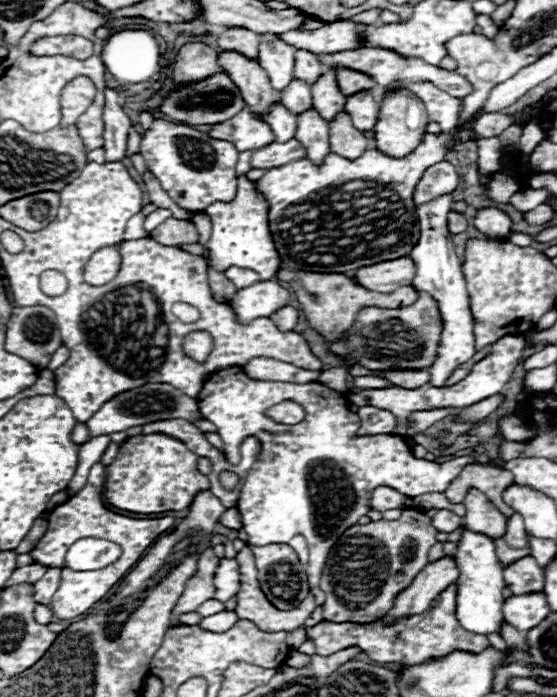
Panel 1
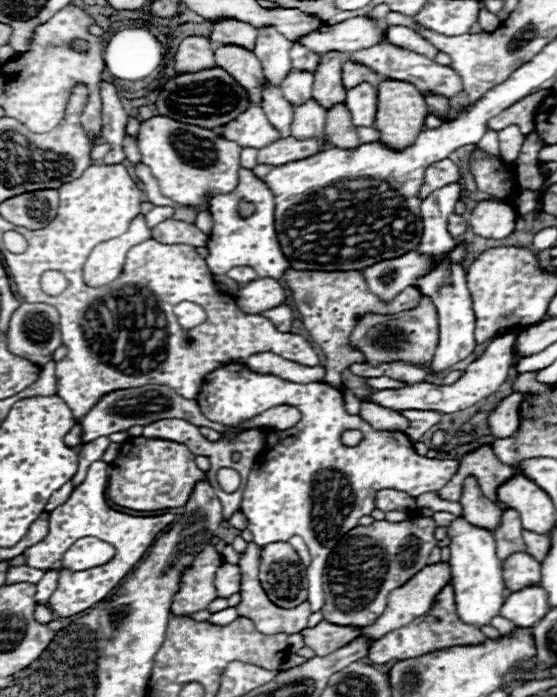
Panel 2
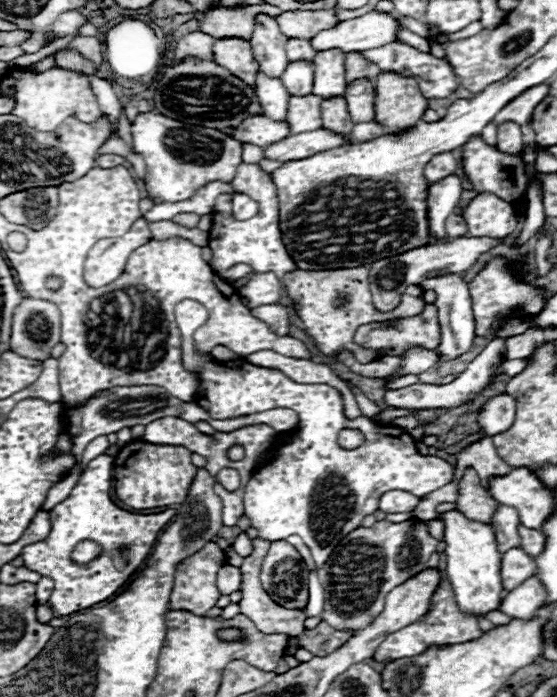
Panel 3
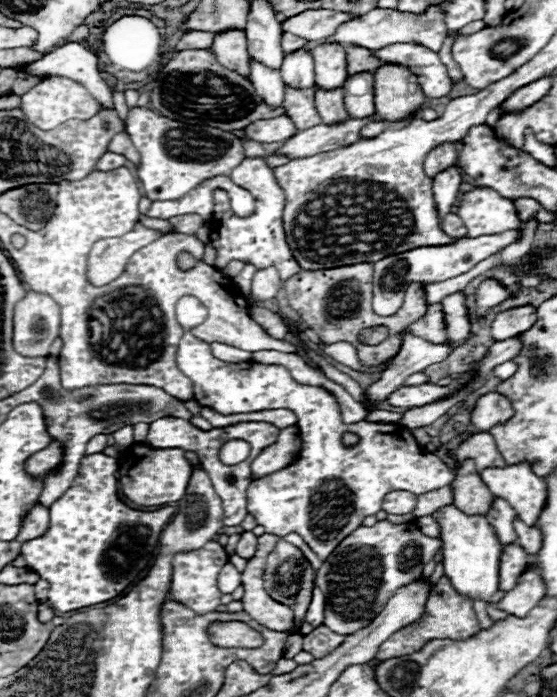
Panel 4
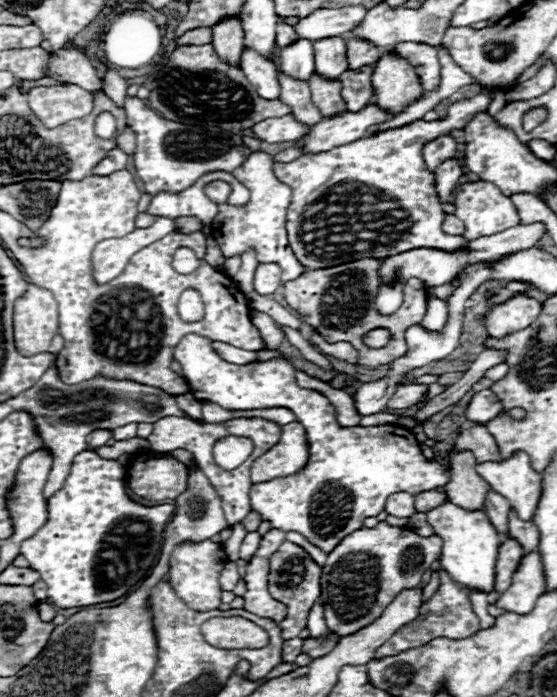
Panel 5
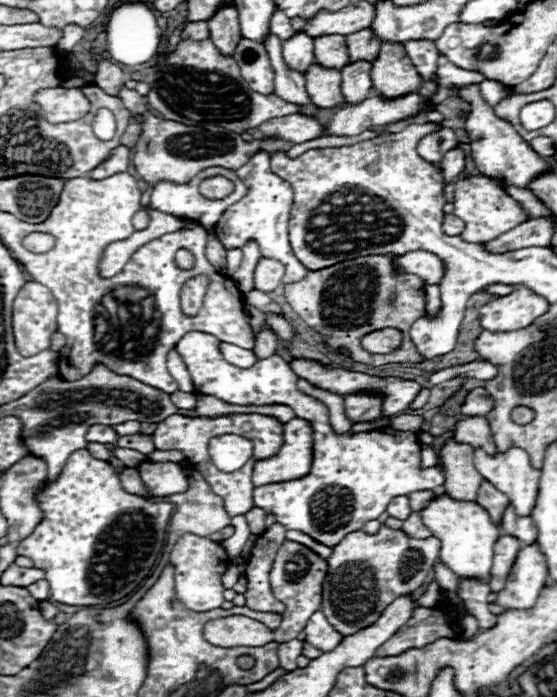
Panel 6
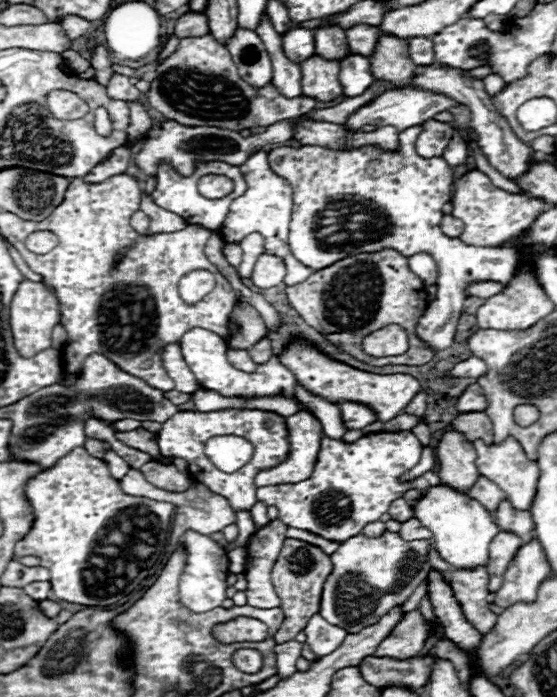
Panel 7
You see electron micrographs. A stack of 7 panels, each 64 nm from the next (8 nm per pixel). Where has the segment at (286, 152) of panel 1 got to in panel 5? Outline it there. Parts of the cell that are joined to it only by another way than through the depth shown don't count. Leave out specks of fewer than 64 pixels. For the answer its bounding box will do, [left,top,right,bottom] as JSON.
[294,104,390,154]

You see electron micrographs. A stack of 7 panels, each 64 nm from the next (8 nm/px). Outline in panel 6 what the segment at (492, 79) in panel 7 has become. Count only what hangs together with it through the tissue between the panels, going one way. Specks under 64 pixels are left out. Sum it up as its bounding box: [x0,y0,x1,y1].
[480,80,508,108]

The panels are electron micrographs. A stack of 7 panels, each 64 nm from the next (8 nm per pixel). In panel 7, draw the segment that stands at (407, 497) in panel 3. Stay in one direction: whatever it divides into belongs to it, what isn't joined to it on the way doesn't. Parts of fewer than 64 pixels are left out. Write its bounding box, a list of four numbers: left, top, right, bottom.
[388,498,414,522]

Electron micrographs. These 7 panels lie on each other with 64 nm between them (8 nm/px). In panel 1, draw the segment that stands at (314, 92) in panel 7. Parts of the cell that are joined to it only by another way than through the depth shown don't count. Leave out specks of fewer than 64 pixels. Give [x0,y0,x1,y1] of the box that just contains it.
[330,112,370,158]

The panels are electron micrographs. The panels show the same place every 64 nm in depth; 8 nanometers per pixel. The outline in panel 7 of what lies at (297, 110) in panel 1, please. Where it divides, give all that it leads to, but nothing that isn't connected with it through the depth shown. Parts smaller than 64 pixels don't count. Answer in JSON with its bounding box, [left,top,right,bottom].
[282,28,314,64]

